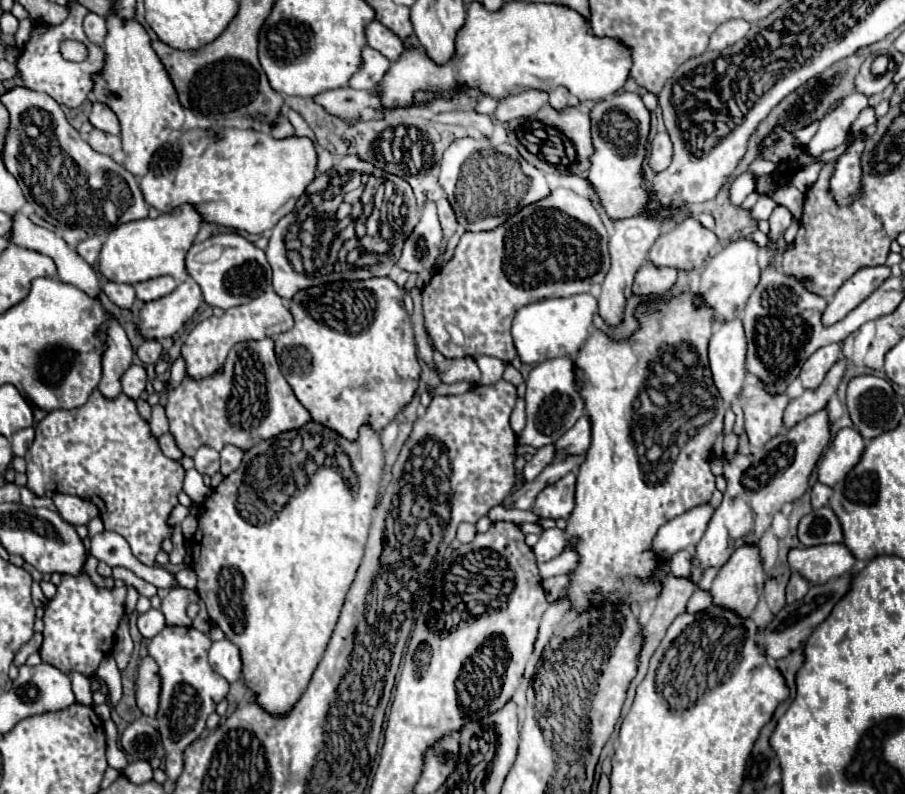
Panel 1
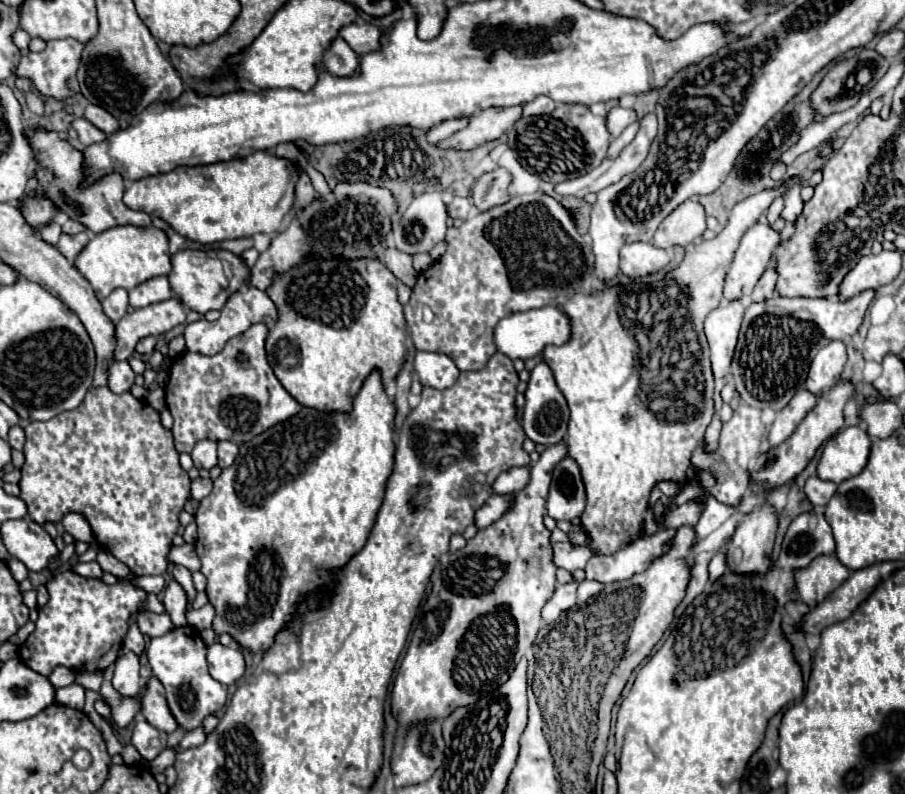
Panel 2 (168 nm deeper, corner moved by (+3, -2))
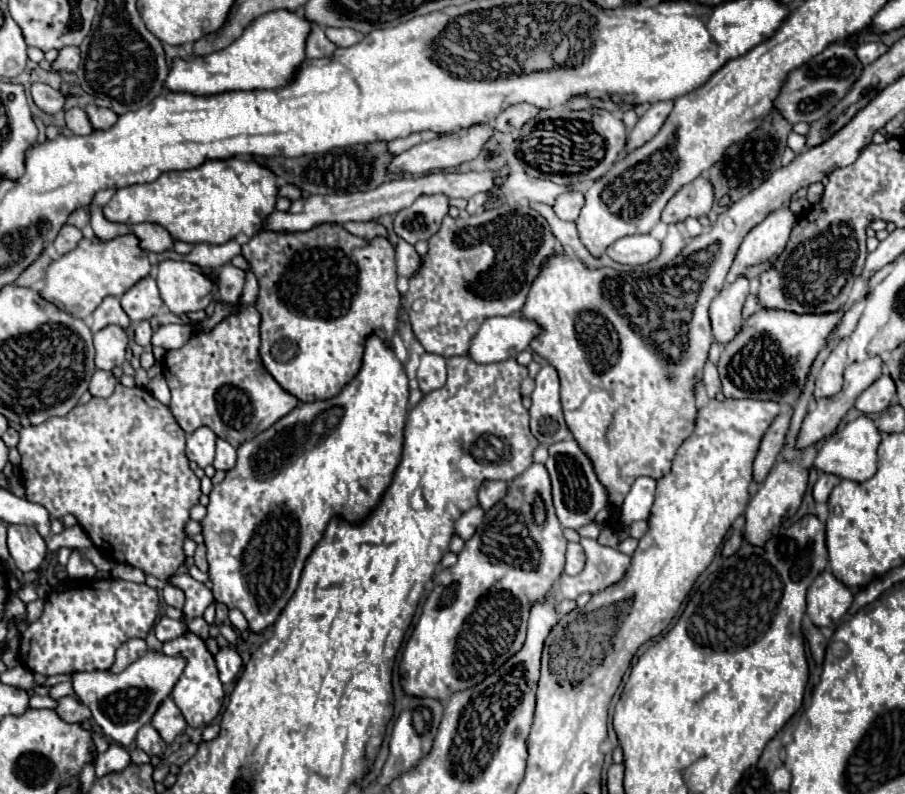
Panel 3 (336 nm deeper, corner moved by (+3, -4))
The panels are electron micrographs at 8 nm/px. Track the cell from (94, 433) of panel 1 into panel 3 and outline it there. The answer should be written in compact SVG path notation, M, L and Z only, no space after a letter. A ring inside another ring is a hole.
M118 385L116 391L108 397L108 399L100 399L100 397L92 397L86 405L76 405L68 415L64 417L50 417L50 421L44 421L38 427L22 427L20 429L20 443L18 443L18 451L22 455L22 465L20 465L20 475L22 475L22 483L26 487L26 499L32 503L42 505L48 513L50 519L62 519L64 515L74 515L78 519L78 523L84 527L84 531L88 533L88 537L92 539L94 547L110 561L114 563L126 563L132 567L142 569L146 575L154 575L158 579L168 579L176 573L176 569L184 563L186 555L182 551L182 543L186 539L184 535L184 525L188 523L188 511L192 505L198 503L200 497L200 479L194 475L194 471L188 467L188 457L184 451L184 441L186 435L180 429L180 425L176 423L176 419L172 417L170 409L166 405L162 405L158 399L152 397L150 391L140 389L140 387L124 387Z

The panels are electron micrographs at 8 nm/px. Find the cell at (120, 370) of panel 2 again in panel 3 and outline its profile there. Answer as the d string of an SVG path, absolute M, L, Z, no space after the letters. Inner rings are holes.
M96 371L94 373L94 377L92 377L92 381L90 381L90 387L88 387L88 391L94 395L94 397L110 397L112 393L114 393L114 389L116 389L116 385L118 385L120 381L114 377L114 373L112 371Z

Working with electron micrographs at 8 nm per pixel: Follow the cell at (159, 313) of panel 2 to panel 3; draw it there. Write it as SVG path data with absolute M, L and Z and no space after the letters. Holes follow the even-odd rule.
M108 325L94 335L96 347L96 367L104 371L112 371L114 367L124 363L126 349L130 345L128 331L118 329L118 325Z

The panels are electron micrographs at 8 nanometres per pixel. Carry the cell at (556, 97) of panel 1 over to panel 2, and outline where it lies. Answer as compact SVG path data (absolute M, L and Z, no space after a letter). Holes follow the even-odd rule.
M544 95L522 105L522 115L524 117L532 117L532 115L544 115L544 113L550 113L554 111L554 101L552 99L546 99Z

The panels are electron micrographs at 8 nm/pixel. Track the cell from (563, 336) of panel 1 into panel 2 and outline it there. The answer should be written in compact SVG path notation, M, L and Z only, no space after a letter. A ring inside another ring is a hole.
M558 305L508 315L504 319L500 319L498 325L494 327L496 351L504 353L512 361L514 359L530 359L530 357L542 353L542 347L562 345L562 343L566 343L566 339L570 339L570 321L566 319L566 315L562 315L562 309Z

